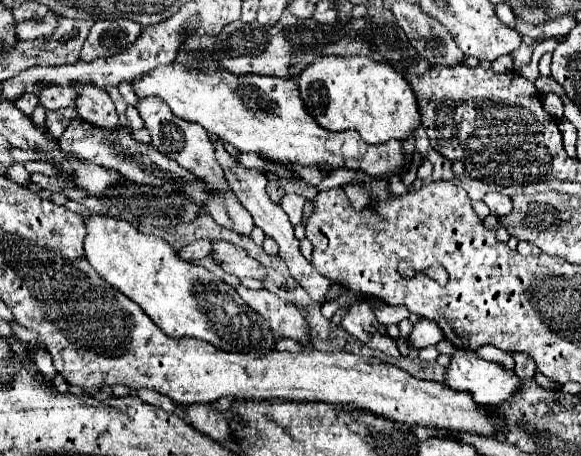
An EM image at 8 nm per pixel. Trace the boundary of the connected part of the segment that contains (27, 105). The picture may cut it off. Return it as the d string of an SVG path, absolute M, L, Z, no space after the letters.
M26 94L26 96L22 96L22 98L16 102L16 106L18 106L18 110L24 110L26 116L32 116L34 108L38 106L38 96L34 96L34 94Z

